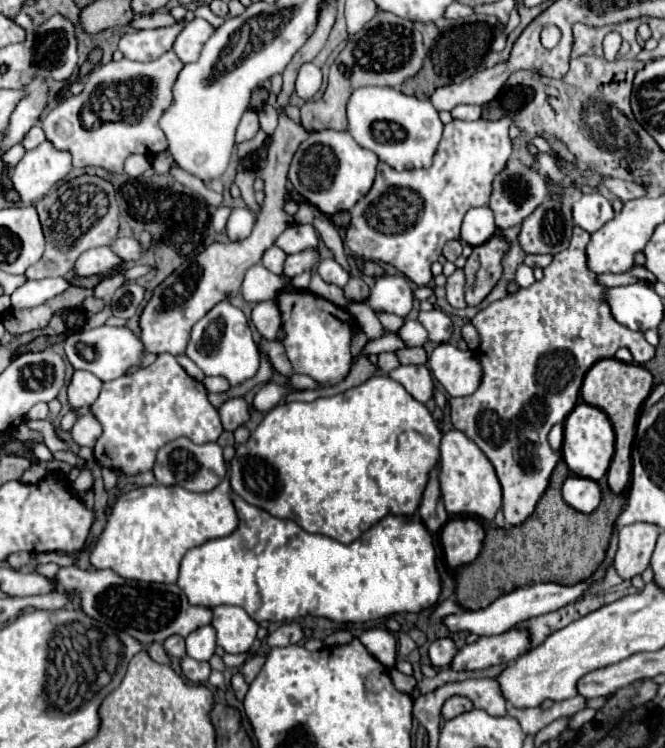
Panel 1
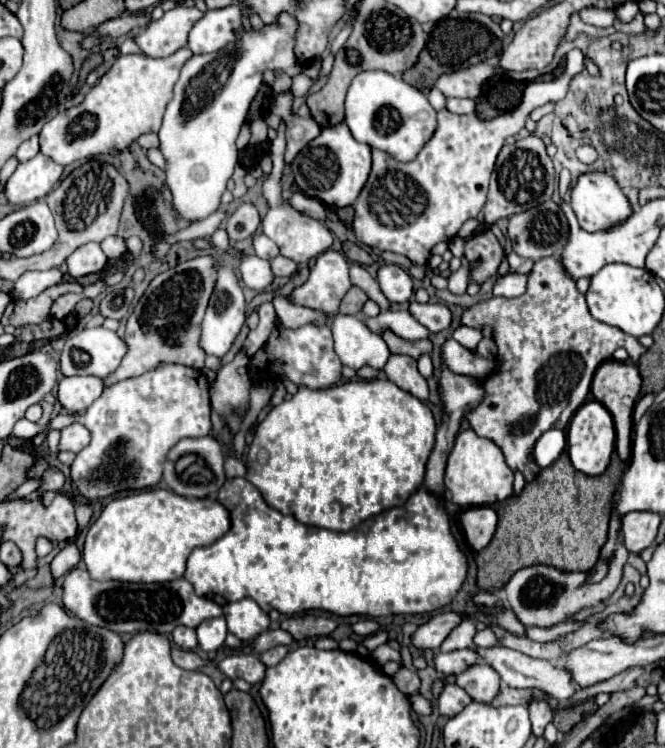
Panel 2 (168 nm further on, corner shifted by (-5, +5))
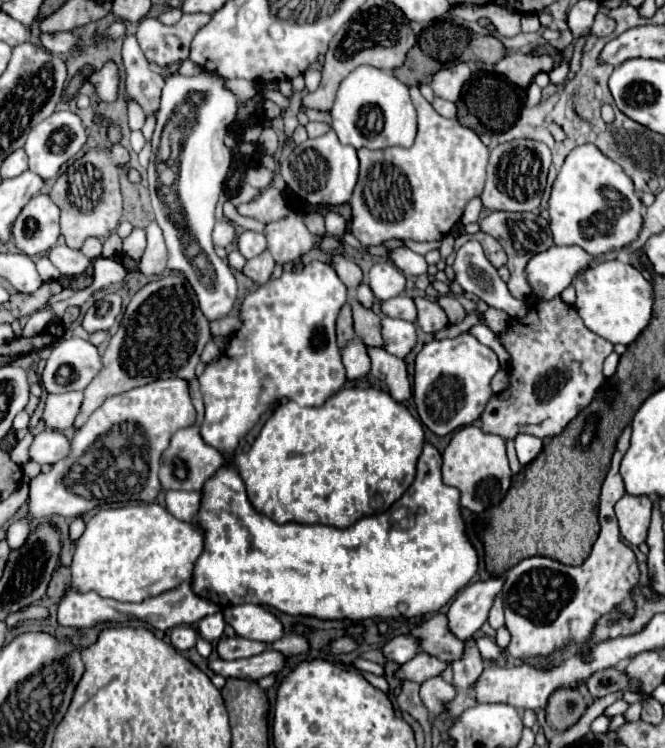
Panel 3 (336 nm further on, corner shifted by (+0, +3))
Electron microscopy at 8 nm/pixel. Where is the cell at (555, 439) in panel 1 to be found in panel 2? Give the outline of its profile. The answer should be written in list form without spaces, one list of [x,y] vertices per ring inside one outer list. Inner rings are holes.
[[[553,428],[553,430],[545,432],[535,444],[535,462],[541,468],[547,468],[561,456],[561,452],[565,450],[565,444],[567,444],[567,440],[565,440],[563,430]]]

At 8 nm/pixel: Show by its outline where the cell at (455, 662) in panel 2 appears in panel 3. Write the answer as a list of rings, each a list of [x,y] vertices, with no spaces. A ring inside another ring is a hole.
[[[418,652],[412,660],[408,660],[406,664],[402,664],[394,676],[398,680],[410,680],[410,682],[424,682],[426,678],[438,676],[442,674],[442,670],[446,668],[446,662],[438,662],[438,658],[430,658],[430,654],[422,654]]]

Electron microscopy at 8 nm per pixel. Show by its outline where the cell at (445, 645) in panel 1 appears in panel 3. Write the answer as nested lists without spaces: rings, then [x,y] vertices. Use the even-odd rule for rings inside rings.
[[[494,574],[464,588],[448,608],[448,626],[460,640],[472,638],[488,620],[494,598],[502,592],[506,574]]]

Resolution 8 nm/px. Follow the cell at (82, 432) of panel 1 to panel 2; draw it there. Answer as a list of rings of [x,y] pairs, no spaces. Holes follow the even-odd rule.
[[[71,424],[61,430],[59,450],[81,452],[89,442],[91,442],[91,432],[83,424]]]

